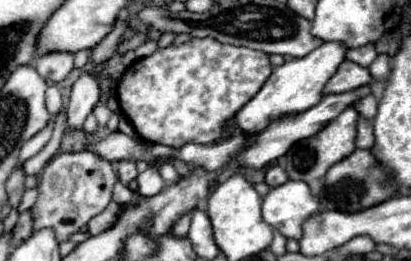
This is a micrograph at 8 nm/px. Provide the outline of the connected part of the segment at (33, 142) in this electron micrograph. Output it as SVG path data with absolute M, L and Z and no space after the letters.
M52 115L50 117L50 121L48 121L48 125L40 131L40 133L36 133L22 149L20 149L20 155L18 155L18 161L16 161L16 169L20 169L22 165L24 165L24 161L26 159L30 159L30 157L34 157L36 153L40 153L44 147L46 147L46 143L50 141L50 137L52 137L52 131L54 131L54 123L56 123L56 117Z

